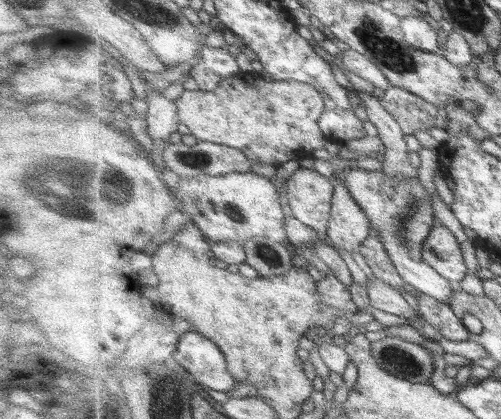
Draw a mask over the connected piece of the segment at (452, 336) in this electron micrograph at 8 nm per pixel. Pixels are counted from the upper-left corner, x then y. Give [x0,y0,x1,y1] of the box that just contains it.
[417,294,474,341]

